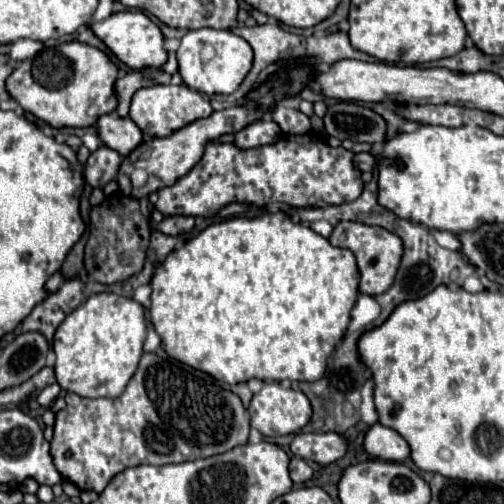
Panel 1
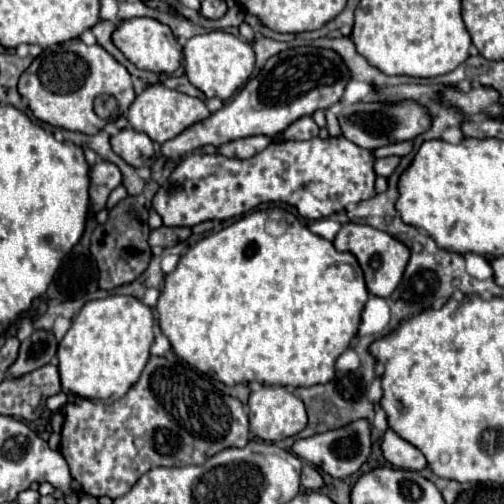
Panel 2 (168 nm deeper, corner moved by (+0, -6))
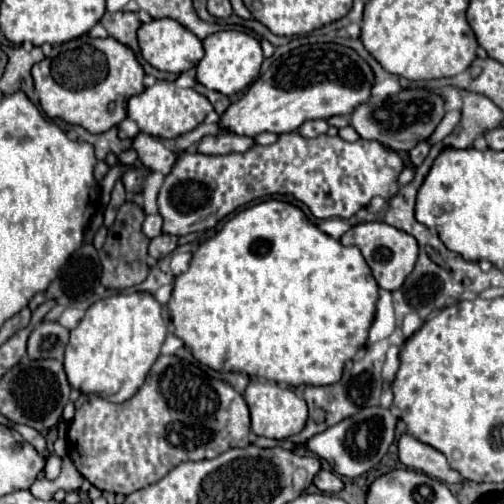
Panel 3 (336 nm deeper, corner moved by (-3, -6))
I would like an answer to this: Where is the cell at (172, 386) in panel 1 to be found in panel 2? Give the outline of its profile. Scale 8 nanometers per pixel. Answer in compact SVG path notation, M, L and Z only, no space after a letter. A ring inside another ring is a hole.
M150 357L138 383L112 405L94 403L90 399L74 397L66 403L66 419L62 427L60 453L70 465L70 475L76 479L86 495L116 499L130 491L136 479L152 467L184 467L204 465L216 453L228 447L244 447L248 443L248 417L238 399L218 391L208 377L188 367L182 361L168 361L166 357Z

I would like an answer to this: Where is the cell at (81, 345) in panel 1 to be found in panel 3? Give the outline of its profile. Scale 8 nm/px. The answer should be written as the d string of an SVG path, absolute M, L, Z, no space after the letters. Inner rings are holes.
M119 293L99 299L71 331L71 341L65 347L67 379L73 389L85 395L99 393L99 397L105 397L123 389L121 401L127 401L143 385L165 337L163 307L151 293Z

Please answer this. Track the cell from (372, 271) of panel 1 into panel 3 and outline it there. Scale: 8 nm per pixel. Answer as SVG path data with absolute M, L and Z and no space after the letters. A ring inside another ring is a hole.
M381 221L359 223L359 225L351 227L341 237L341 243L359 247L359 251L363 253L363 257L365 257L367 265L371 267L371 271L379 271L379 277L375 277L375 281L379 283L381 289L387 289L387 291L395 291L403 285L405 277L413 271L415 261L417 261L417 253L419 253L415 237L411 237L409 233L405 233L405 231L401 231L393 225L381 223Z

